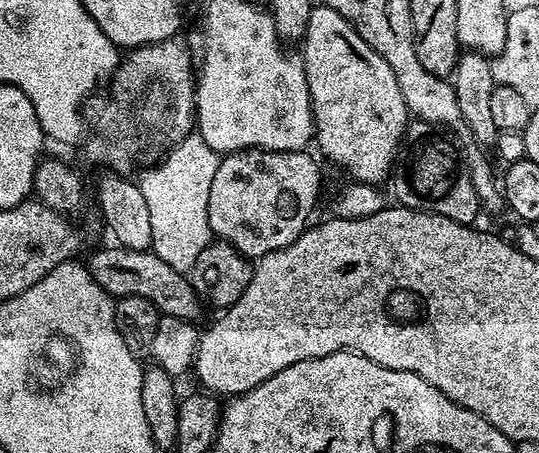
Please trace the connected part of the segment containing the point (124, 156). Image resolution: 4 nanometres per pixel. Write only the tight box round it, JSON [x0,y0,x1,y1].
[85,37,197,173]

